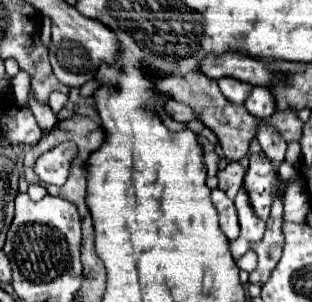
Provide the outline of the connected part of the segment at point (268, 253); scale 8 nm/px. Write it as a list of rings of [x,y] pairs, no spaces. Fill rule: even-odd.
[[[282,182],[282,188],[278,192],[278,196],[274,198],[272,204],[272,212],[270,218],[266,220],[266,234],[260,242],[252,242],[250,250],[256,252],[258,256],[258,266],[254,272],[250,272],[250,282],[252,284],[262,284],[266,282],[266,278],[270,278],[268,274],[274,270],[274,266],[278,264],[278,258],[282,254],[282,204],[284,204],[284,188],[286,184]]]

